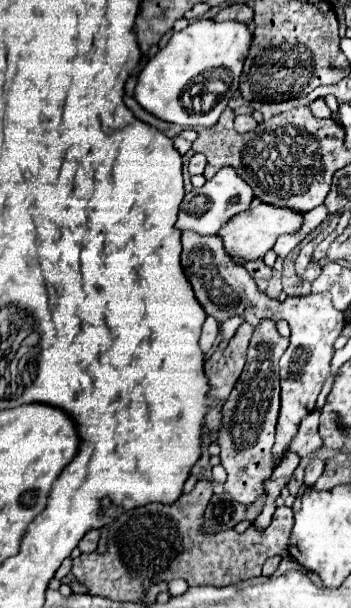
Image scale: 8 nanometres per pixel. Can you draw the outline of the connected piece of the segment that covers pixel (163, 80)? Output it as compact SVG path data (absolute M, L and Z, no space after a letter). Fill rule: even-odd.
M198 18L190 22L186 30L174 32L170 42L160 48L152 60L148 60L144 70L138 74L134 98L144 110L160 120L186 128L212 128L232 94L238 90L242 66L250 52L252 38L254 36L244 22L214 22L212 18ZM206 92L220 96L212 96L212 102L204 108L202 98Z

